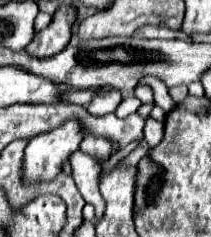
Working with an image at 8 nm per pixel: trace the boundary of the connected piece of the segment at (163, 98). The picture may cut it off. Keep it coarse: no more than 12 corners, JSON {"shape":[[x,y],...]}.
{"shape":[[153,76],[142,78],[152,87],[155,104],[166,114],[171,112],[175,102],[166,85]]}

